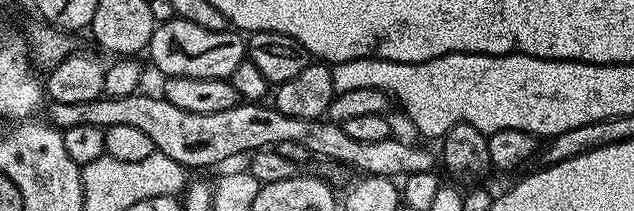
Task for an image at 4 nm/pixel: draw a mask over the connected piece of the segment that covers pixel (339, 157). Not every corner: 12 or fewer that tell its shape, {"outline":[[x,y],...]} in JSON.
{"outline":[[164,95],[52,102],[48,123],[136,126],[186,170],[299,142],[357,174],[434,171],[417,144],[358,142],[261,102],[195,114]]}

